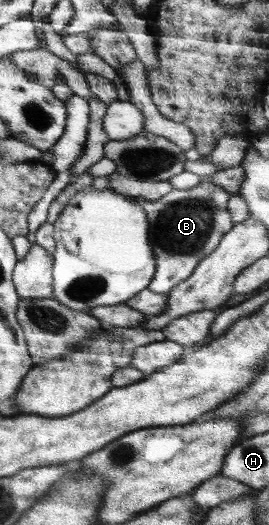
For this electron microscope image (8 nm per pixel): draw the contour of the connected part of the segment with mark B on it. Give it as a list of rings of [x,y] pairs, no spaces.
[[[201,179],[192,189],[172,188],[166,196],[159,200],[149,200],[140,196],[135,198],[148,215],[148,243],[152,247],[156,259],[156,277],[148,290],[155,293],[168,294],[178,283],[186,281],[194,268],[220,244],[222,237],[235,228],[233,215],[228,208],[232,197],[223,186],[214,181]]]

